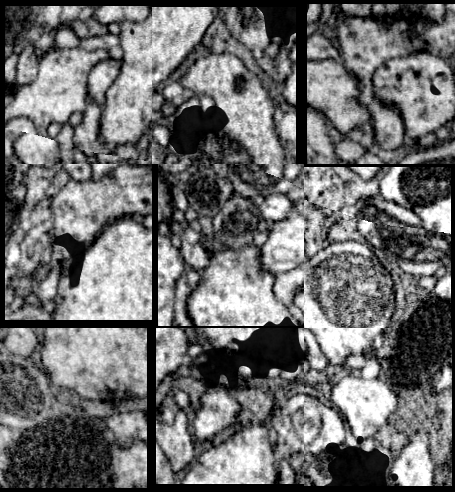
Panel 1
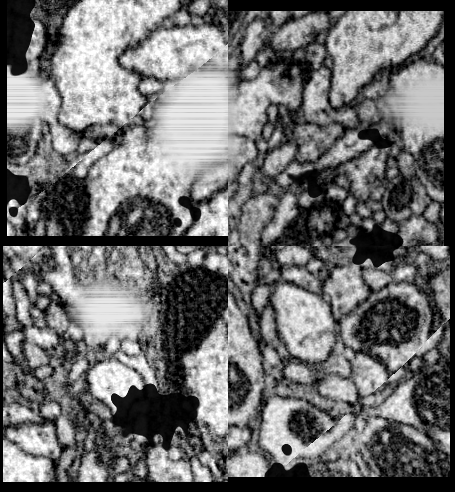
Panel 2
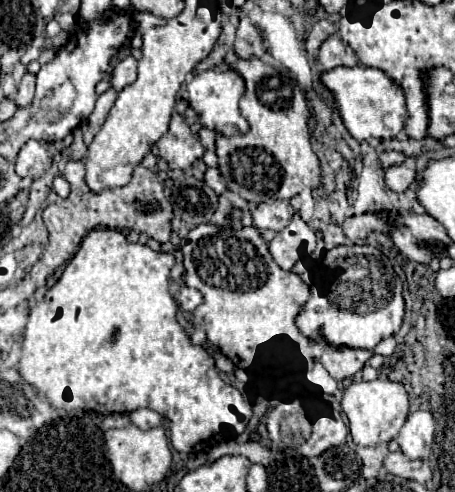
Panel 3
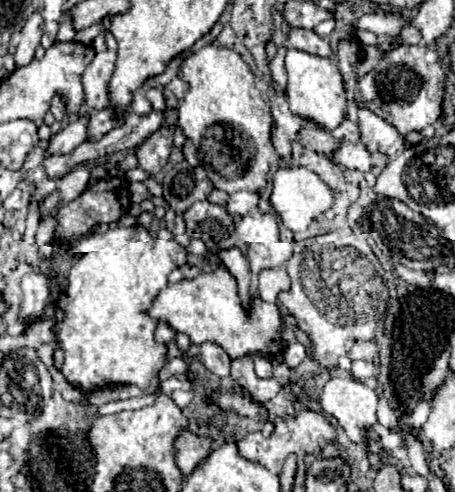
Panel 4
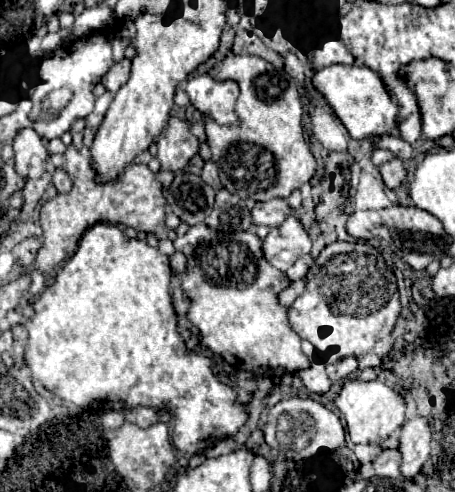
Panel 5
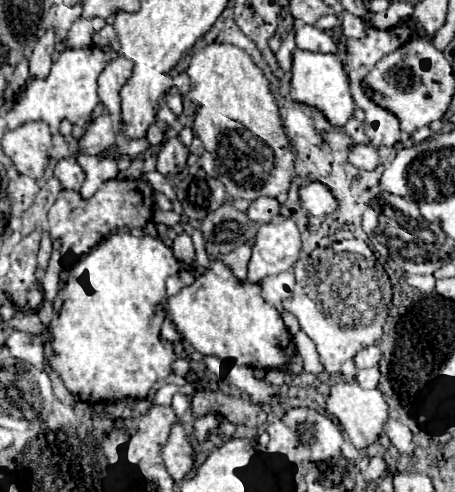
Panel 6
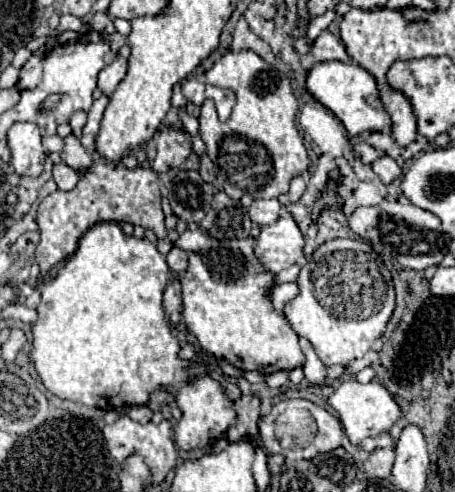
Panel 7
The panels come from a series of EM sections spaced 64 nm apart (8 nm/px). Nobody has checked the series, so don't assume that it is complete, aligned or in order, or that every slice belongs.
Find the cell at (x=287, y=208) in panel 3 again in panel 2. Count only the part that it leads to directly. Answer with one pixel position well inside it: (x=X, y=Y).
(x=232, y=439)

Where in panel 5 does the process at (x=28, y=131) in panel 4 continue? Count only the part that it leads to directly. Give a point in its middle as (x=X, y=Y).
(x=30, y=155)

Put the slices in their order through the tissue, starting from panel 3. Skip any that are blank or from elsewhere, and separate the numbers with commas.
3, 5, 7, 1, 6, 4, 2

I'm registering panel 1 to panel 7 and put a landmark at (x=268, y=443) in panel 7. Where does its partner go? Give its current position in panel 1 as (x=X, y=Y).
(x=282, y=437)

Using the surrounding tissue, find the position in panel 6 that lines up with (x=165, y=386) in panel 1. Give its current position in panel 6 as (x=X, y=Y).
(x=159, y=397)

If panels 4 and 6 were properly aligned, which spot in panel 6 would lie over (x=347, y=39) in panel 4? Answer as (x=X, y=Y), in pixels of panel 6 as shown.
(x=347, y=35)

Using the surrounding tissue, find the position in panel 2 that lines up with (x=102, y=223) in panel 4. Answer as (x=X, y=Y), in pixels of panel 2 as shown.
(x=319, y=240)

